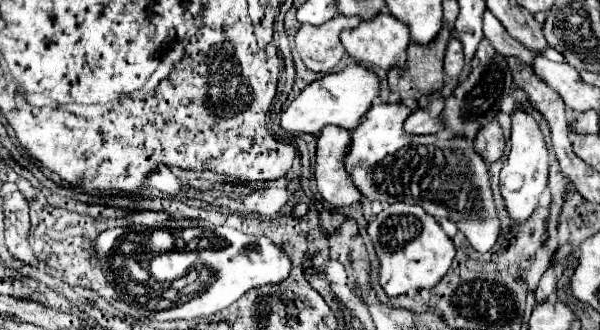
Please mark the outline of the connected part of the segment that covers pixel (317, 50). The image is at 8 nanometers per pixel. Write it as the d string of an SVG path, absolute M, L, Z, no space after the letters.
M334 16L320 26L302 24L296 32L296 50L306 68L320 74L330 72L344 56L340 32L346 28L356 28L358 24L360 20L346 20L346 16Z

